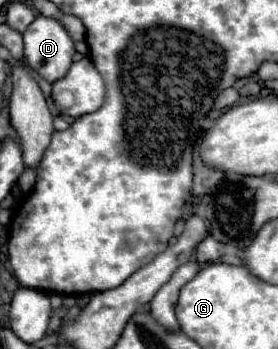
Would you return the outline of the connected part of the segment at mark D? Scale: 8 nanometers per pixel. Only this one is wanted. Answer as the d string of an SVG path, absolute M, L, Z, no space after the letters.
M37 16L23 34L25 40L25 60L29 66L43 76L47 82L57 82L69 70L73 62L73 40L65 28L45 16Z

